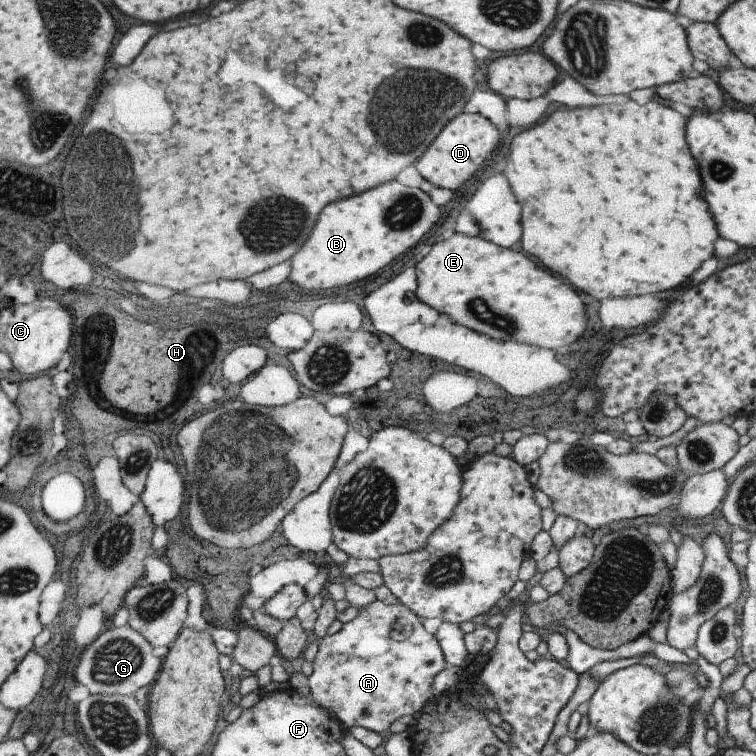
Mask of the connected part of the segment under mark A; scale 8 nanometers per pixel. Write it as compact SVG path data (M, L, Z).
M375 601L359 611L357 617L345 623L338 633L324 637L312 660L312 673L307 677L309 694L344 724L347 730L362 726L373 732L386 734L395 720L420 714L424 706L435 698L433 682L445 668L451 667L440 639L423 628L422 619L407 605Z

